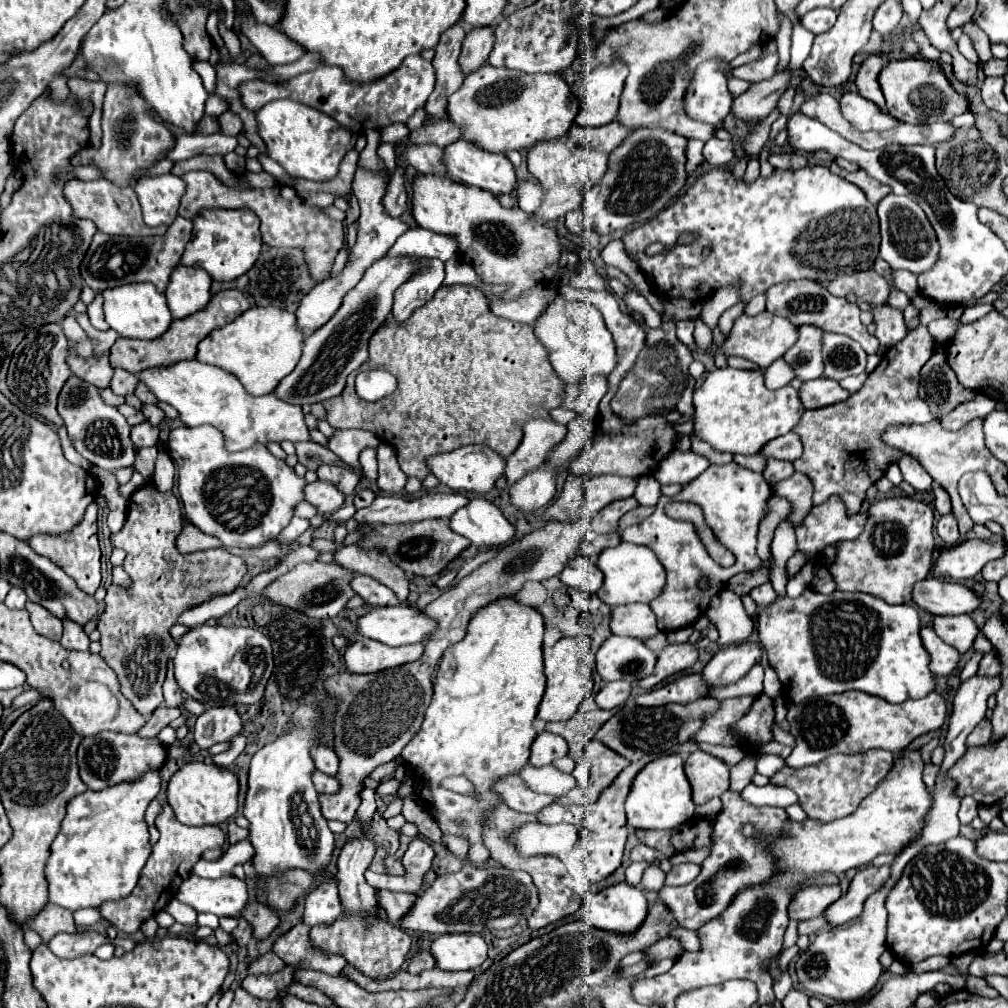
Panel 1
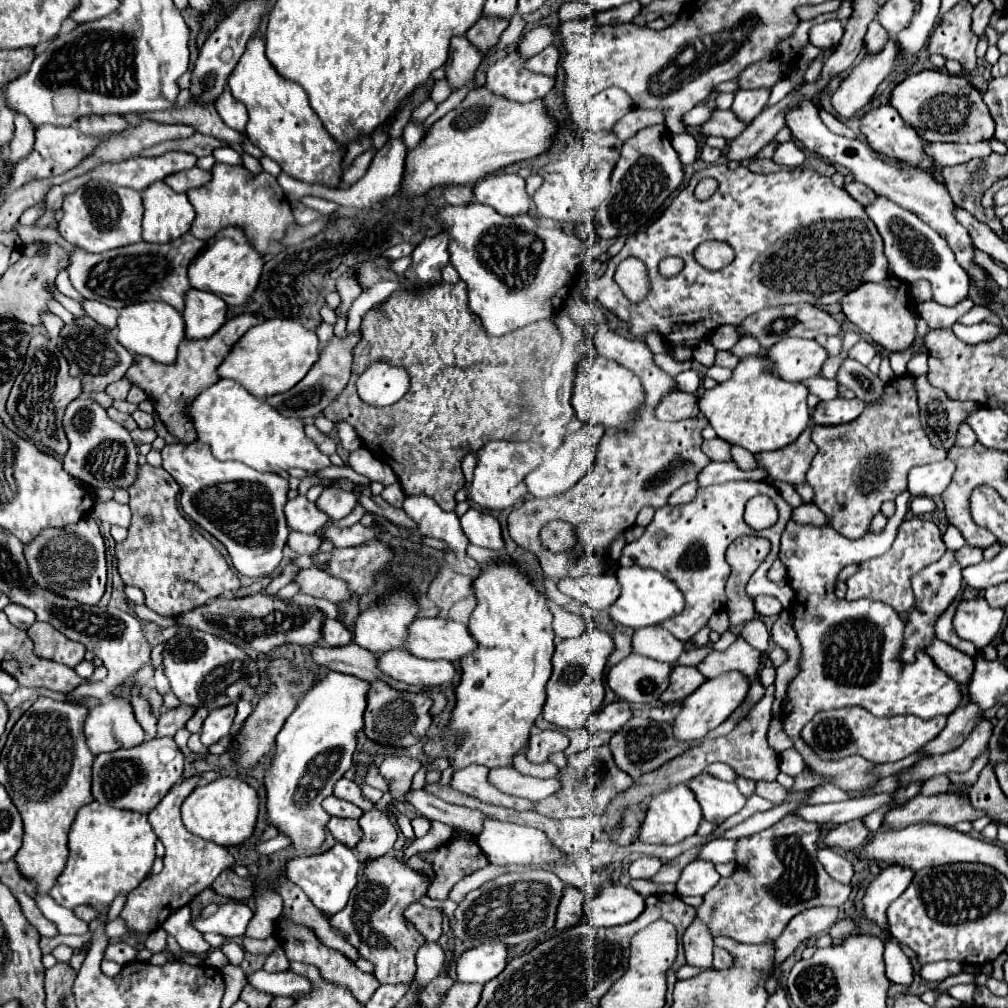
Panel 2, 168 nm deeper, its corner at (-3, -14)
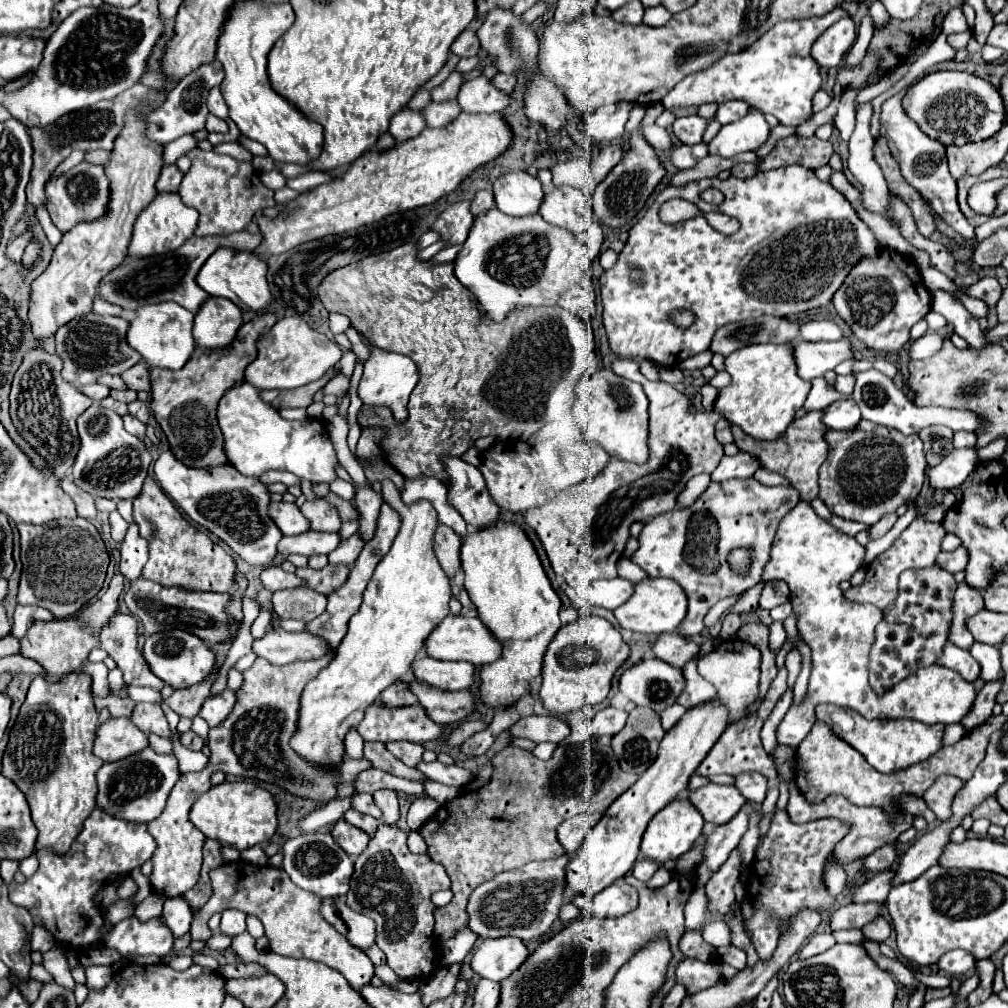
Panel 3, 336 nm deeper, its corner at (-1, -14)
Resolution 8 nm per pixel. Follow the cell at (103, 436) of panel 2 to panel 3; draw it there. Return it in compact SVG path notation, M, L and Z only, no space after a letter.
M93 402L77 418L77 432L81 446L71 466L73 482L79 488L87 490L93 498L111 498L111 500L135 498L141 492L143 480L147 476L151 454L139 438L125 432L121 416Z

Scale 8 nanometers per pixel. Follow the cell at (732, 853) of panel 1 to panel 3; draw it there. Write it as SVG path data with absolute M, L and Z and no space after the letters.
M785 810L773 816L769 832L761 838L755 850L755 860L751 864L755 876L749 878L747 888L753 916L745 922L745 932L749 934L761 960L771 958L771 954L775 952L781 934L779 924L783 920L791 918L797 910L803 908L817 912L827 912L833 908L835 896L829 894L823 882L823 866L839 844L839 838L847 836L847 830L851 830L851 824L837 818L821 818L807 824L795 824L789 820L789 814Z

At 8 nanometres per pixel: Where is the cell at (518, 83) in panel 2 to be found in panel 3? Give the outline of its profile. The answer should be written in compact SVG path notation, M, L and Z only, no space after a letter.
M477 76L465 82L457 94L459 106L465 112L501 112L511 104L511 96L493 86L493 82L485 76Z

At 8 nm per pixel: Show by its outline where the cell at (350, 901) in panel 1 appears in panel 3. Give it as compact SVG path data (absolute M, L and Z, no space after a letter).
M379 790L373 794L377 808L383 812L381 816L381 824L389 824L395 826L399 820L399 804L397 804L397 794L393 790Z

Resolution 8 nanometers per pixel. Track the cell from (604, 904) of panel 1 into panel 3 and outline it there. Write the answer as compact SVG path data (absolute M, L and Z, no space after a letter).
M611 884L591 898L595 918L619 918L637 906L637 890L629 884Z

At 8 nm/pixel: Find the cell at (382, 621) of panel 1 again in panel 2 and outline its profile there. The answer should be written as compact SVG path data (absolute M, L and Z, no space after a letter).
M419 618L409 626L405 650L417 658L461 660L477 648L465 624L445 618Z

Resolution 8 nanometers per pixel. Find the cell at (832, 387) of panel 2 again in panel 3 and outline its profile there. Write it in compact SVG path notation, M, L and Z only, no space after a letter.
M815 378L813 388L807 396L805 408L807 410L825 410L829 404L833 404L839 398L841 398L841 394L835 390L833 384L829 384L825 378Z

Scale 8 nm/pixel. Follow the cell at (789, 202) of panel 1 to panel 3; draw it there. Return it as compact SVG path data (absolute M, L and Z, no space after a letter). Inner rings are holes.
M785 166L785 168L777 168L777 170L769 170L769 172L759 172L751 178L735 178L735 176L729 176L727 180L721 180L721 178L703 178L703 180L695 180L695 182L689 182L689 184L683 184L683 186L667 186L659 196L657 200L653 202L653 206L645 212L645 216L629 230L629 238L625 242L625 248L621 250L619 258L617 258L617 264L609 270L605 270L599 278L599 292L601 292L601 304L603 304L603 326L607 330L607 338L609 338L609 346L611 350L617 354L617 356L627 356L627 358L637 358L637 360L643 360L643 358L649 358L649 360L655 360L657 364L661 366L677 366L681 364L683 360L687 360L689 356L693 354L699 354L703 350L709 348L711 344L711 338L713 334L729 324L729 322L739 322L739 320L747 320L747 318L755 318L755 316L763 316L763 314L773 314L773 316L793 316L797 312L805 312L805 310L813 310L813 308L821 308L821 306L827 306L833 298L833 294L841 288L841 284L845 282L845 278L849 276L851 268L857 266L863 258L873 258L875 254L879 254L881 250L881 244L877 242L875 234L871 232L871 228L859 218L857 210L847 202L847 198L843 198L843 194L839 194L831 184L827 182L821 182L813 170L805 168L805 166ZM705 188L719 188L725 196L723 204L719 206L711 206L703 200L699 200L699 192L705 190ZM671 198L683 198L691 204L695 204L699 208L699 216L695 218L689 218L681 224L663 224L661 218L659 218L659 208L663 202L671 200ZM705 212L723 212L727 216L733 216L739 220L741 228L739 232L731 234L731 236L723 236L719 232L715 232L707 220L705 220ZM631 266L637 266L641 268L641 278L643 278L643 286L635 286L635 280L639 278L639 272L633 272ZM673 310L689 310L693 316L695 316L695 322L689 326L689 328L681 328L681 326L675 326L673 320L671 320L671 312Z

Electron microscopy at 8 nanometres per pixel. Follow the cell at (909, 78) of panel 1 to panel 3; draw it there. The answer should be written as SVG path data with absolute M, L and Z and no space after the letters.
M931 72L915 82L903 98L905 114L917 122L923 134L941 144L967 144L991 138L1003 124L1005 108L997 88L967 72Z

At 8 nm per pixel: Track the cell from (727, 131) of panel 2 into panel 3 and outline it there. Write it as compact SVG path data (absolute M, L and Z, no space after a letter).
M681 116L675 120L673 124L673 134L675 138L679 138L683 144L699 144L701 136L705 132L705 128L709 126L709 122L713 122L715 118L701 118L701 116Z

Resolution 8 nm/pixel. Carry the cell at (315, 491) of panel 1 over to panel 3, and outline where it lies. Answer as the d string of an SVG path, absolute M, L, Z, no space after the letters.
M285 500L271 502L269 512L271 512L271 518L275 520L275 524L279 526L279 530L283 532L283 536L303 534L311 526L295 502L285 502Z

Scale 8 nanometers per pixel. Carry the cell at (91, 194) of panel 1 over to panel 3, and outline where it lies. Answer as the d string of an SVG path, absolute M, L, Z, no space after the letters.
M87 162L77 164L67 172L67 176L57 178L45 190L47 194L47 210L51 214L53 224L65 234L79 222L93 222L101 220L109 212L111 200L111 182L103 170L103 166L91 166Z

